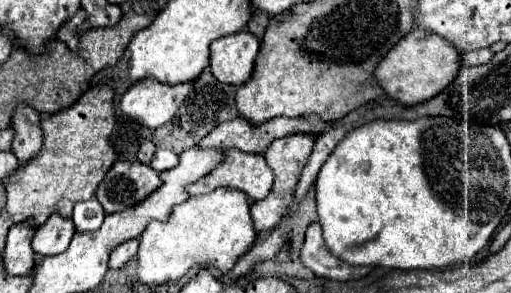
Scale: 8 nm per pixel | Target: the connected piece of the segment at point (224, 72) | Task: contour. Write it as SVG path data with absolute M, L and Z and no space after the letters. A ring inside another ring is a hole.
M240 31L216 39L210 45L210 69L218 81L230 85L242 85L250 79L258 55L258 39Z

